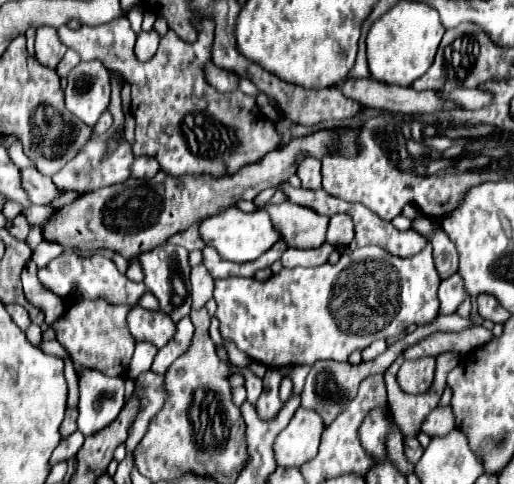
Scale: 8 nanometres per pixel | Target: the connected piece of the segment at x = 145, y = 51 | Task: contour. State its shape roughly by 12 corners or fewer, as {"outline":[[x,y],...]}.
{"outline":[[157,32],[137,36],[135,54],[147,62],[159,46]]}

